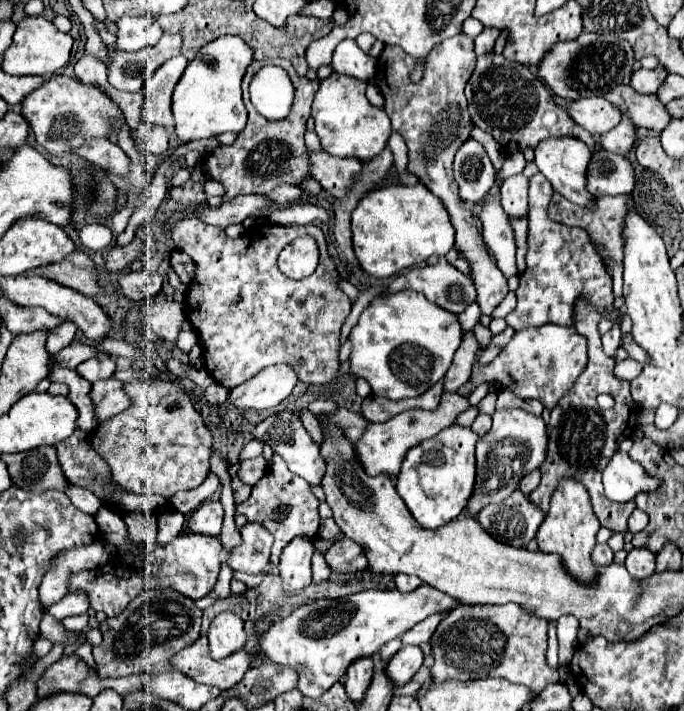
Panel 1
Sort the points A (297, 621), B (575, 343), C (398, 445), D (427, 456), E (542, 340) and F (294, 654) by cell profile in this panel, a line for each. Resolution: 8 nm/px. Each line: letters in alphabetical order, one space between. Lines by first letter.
A F
B E
C
D

